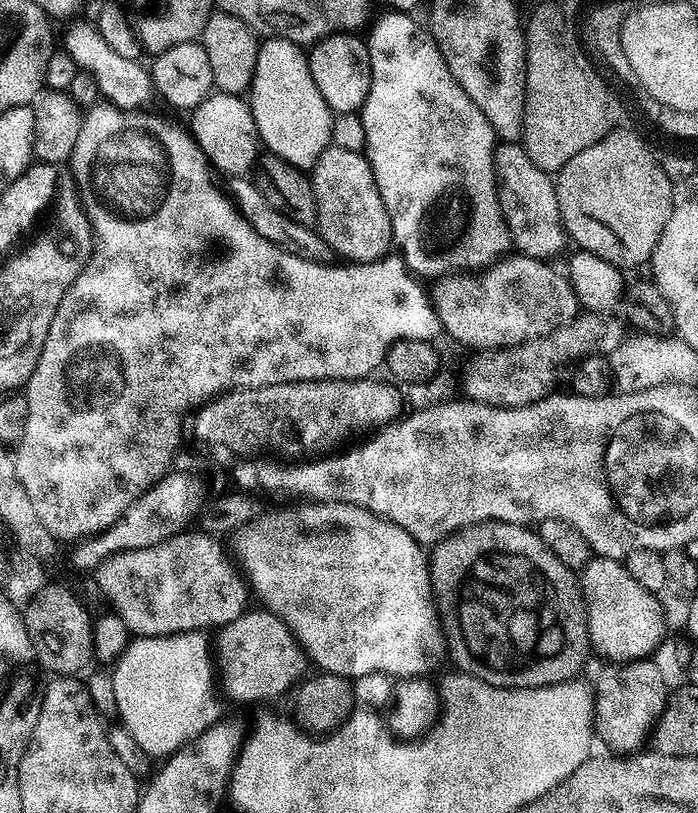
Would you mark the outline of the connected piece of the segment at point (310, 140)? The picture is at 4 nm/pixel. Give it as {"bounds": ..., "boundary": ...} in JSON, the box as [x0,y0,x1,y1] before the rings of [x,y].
{"bounds":[246,38,333,170],"boundary":[[[268,38],[258,50],[252,86],[246,99],[252,106],[261,145],[289,168],[311,170],[332,144],[333,111],[326,106],[310,74],[307,51],[289,40]]]}

